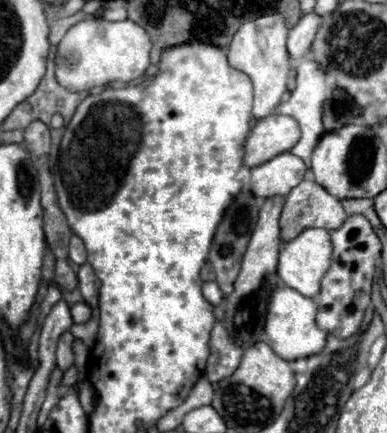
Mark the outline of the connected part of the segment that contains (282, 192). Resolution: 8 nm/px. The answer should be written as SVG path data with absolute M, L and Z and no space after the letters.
M283 152L273 160L251 168L249 190L255 192L257 198L271 196L287 196L291 188L295 188L305 174L305 164L291 152Z

